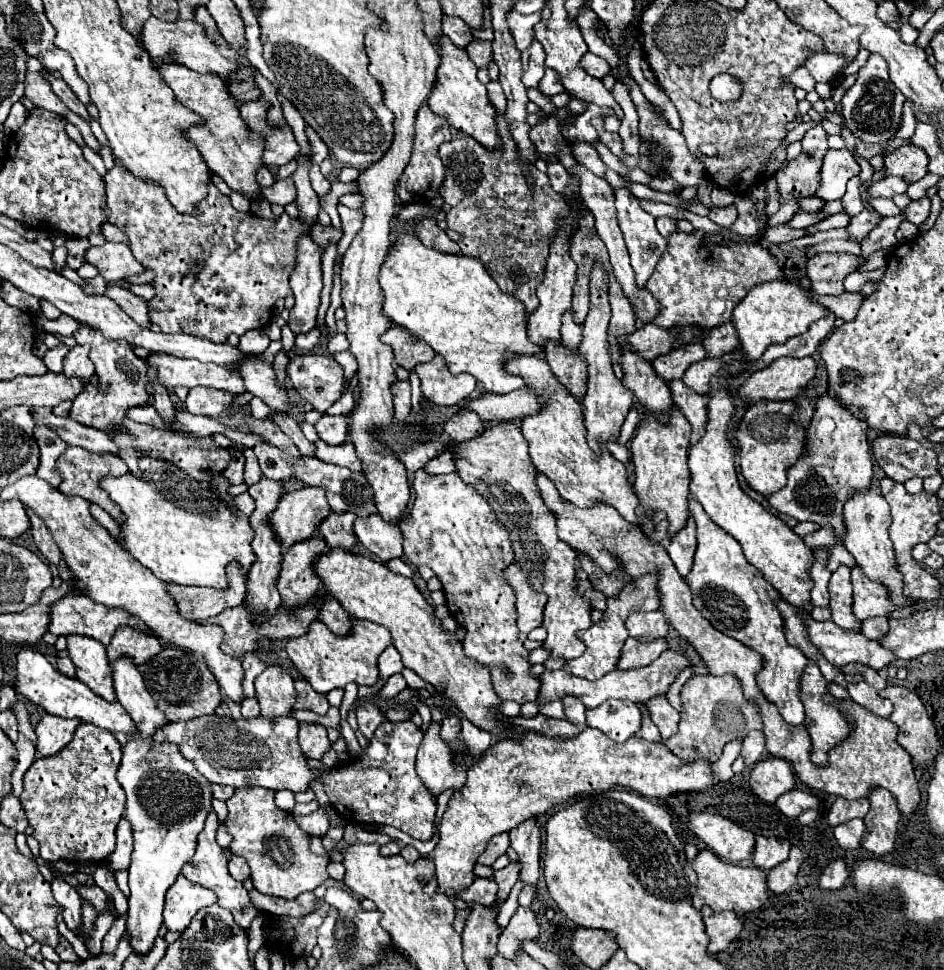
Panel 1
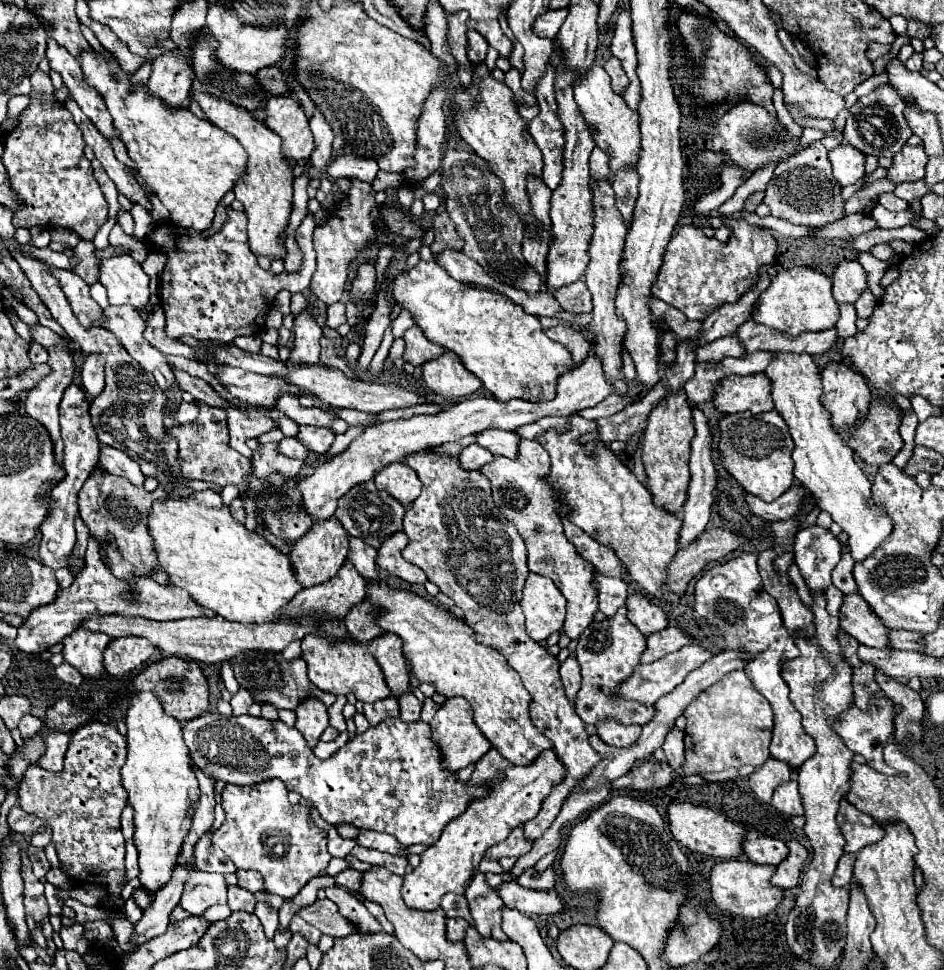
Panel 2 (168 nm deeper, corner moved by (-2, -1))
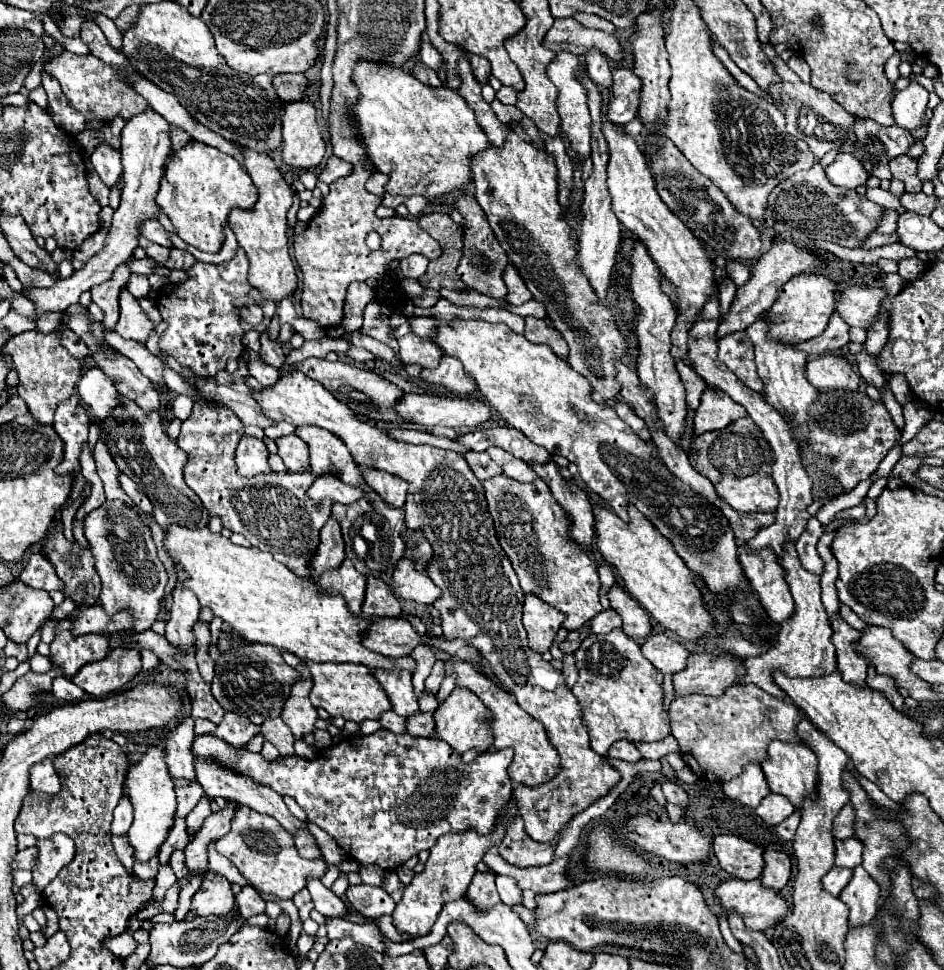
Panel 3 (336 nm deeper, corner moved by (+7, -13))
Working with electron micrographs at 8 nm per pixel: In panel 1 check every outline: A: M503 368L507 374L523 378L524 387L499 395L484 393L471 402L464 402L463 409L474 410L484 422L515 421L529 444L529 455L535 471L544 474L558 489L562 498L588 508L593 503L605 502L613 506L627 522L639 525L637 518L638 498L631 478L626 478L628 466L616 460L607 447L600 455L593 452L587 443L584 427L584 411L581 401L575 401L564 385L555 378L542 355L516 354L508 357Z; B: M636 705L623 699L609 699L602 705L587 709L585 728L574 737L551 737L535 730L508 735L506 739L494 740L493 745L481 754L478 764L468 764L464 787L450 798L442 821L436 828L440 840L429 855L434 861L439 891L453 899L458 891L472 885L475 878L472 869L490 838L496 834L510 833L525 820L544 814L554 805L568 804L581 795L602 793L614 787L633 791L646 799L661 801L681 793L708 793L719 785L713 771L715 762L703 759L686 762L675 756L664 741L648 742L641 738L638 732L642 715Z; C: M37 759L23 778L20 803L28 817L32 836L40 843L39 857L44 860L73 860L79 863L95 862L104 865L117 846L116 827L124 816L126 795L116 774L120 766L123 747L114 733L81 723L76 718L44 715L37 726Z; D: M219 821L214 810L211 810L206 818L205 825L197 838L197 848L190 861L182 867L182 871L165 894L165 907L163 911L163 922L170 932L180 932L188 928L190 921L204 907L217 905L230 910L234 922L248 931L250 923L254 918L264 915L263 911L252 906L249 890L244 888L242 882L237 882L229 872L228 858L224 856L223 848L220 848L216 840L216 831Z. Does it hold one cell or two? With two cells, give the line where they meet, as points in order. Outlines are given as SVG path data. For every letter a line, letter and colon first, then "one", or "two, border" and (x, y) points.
A: two, border (524, 387), (534, 392), (538, 406), (534, 413), (526, 414), (517, 421)
B: two, border (586, 725), (597, 727), (615, 742), (620, 743), (633, 733), (637, 733)
C: two, border (81, 723), (74, 730), (71, 739), (59, 750), (51, 755), (37, 757)
D: two, border (181, 873), (190, 880), (209, 888), (216, 896), (216, 903)

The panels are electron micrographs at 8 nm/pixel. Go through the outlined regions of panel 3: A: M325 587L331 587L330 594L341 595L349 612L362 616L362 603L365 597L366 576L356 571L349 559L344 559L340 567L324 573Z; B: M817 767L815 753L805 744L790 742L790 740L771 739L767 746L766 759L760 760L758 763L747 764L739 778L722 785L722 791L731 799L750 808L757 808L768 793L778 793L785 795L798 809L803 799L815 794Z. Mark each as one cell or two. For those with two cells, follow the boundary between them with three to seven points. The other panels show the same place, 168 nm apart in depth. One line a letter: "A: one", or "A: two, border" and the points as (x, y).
A: one
B: two, border (760, 762), (760, 769), (768, 787), (772, 791)

